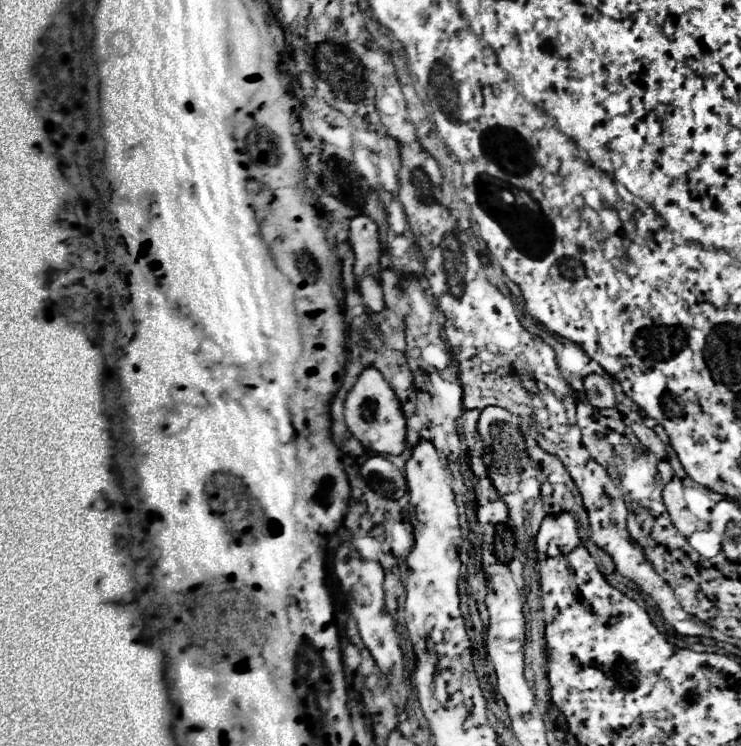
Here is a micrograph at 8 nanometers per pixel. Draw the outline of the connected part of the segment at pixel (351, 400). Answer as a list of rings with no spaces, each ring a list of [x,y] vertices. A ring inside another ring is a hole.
[[[365,368],[345,398],[345,422],[349,432],[367,448],[379,454],[401,454],[405,448],[405,418],[395,392],[377,368]]]

